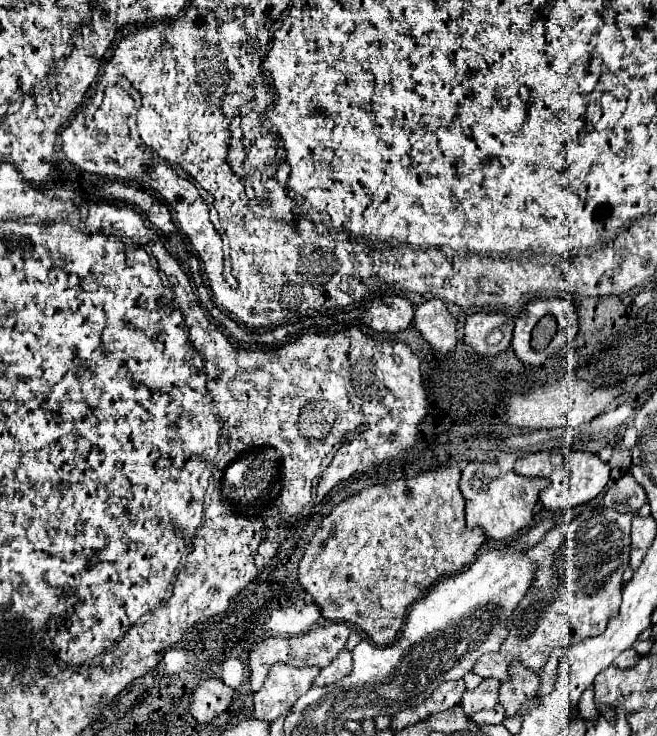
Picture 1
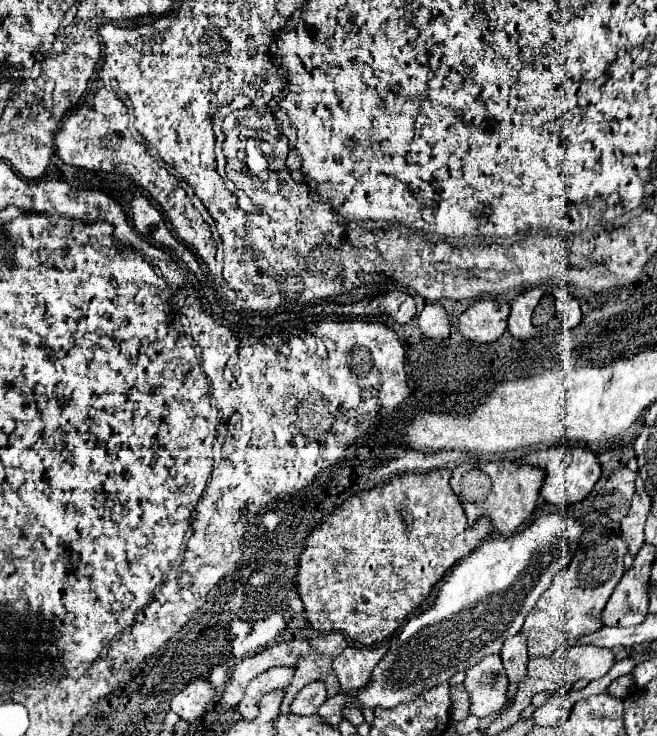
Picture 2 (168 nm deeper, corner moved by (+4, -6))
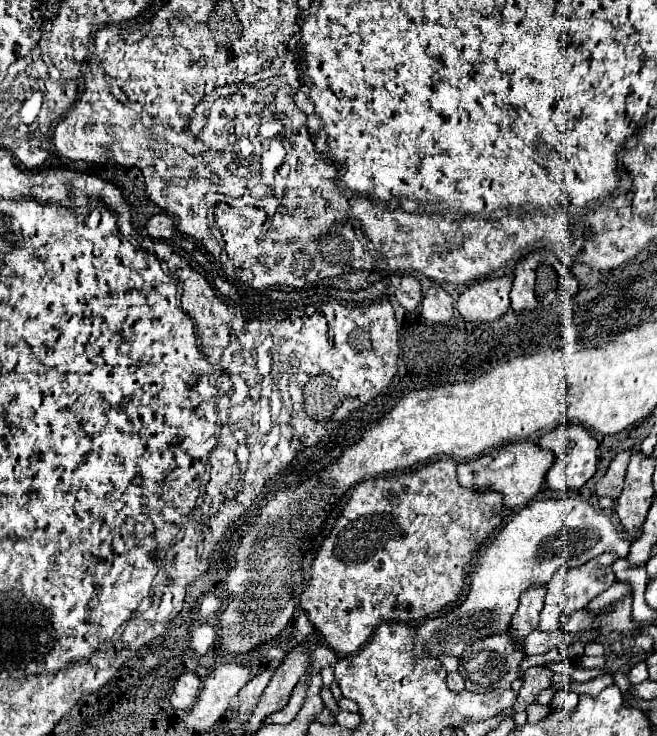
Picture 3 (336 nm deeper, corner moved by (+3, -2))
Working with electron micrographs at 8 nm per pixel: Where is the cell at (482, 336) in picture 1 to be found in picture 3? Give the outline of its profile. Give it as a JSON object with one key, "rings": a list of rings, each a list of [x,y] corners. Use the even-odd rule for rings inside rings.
{"rings":[[[513,275],[486,278],[466,286],[458,298],[458,312],[468,322],[490,322],[498,320],[510,308],[510,288]]]}

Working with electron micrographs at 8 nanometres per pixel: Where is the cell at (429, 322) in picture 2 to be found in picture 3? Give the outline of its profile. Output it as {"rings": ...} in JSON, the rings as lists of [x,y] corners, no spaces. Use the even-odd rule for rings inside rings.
{"rings":[[[440,284],[430,286],[424,300],[422,300],[420,314],[428,322],[448,322],[452,318],[452,314],[454,314],[452,296]]]}

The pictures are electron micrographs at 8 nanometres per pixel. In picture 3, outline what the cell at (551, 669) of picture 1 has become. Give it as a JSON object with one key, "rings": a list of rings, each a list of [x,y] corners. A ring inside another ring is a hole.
{"rings":[[[532,666],[532,668],[528,668],[524,672],[524,686],[518,692],[518,698],[516,698],[514,706],[512,706],[514,712],[526,710],[532,704],[532,700],[538,696],[538,692],[548,688],[550,676],[552,676],[552,672],[546,666]]]}

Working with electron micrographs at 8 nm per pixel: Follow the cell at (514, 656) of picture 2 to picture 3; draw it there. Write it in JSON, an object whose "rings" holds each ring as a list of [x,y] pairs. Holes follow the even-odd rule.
{"rings":[[[538,586],[538,588],[526,588],[526,592],[522,592],[522,598],[518,600],[518,610],[512,616],[512,630],[516,630],[516,644],[520,646],[520,640],[532,632],[538,626],[538,616],[544,608],[544,596],[546,596],[546,586]]]}

